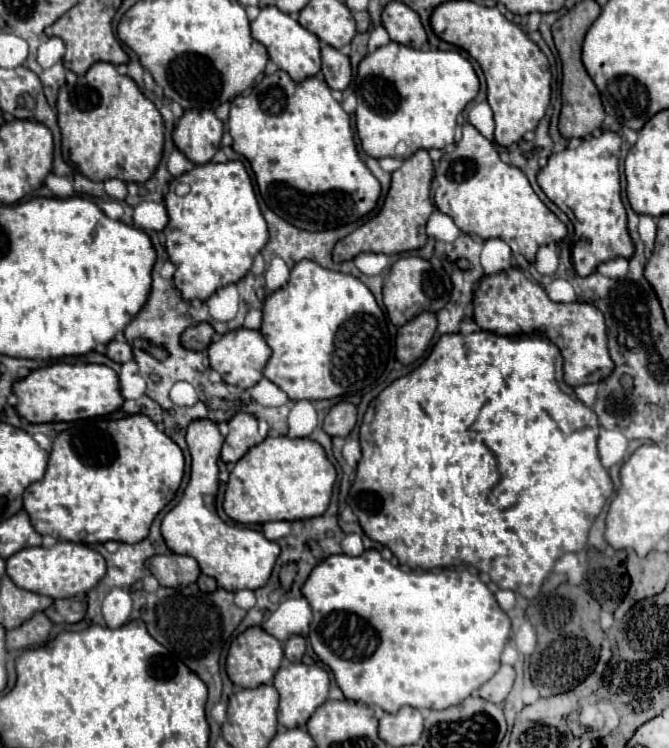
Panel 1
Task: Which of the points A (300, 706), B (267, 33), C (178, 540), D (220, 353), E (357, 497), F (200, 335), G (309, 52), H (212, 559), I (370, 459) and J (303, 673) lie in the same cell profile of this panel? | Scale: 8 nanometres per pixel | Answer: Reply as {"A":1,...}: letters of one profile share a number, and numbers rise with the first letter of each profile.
{"A":1,"B":2,"C":3,"D":4,"E":5,"F":6,"G":2,"H":3,"I":5,"J":1}

